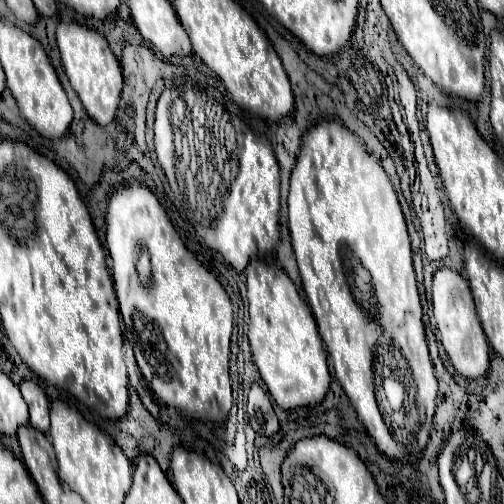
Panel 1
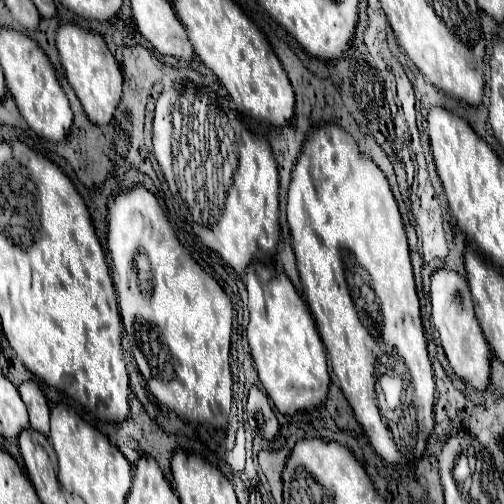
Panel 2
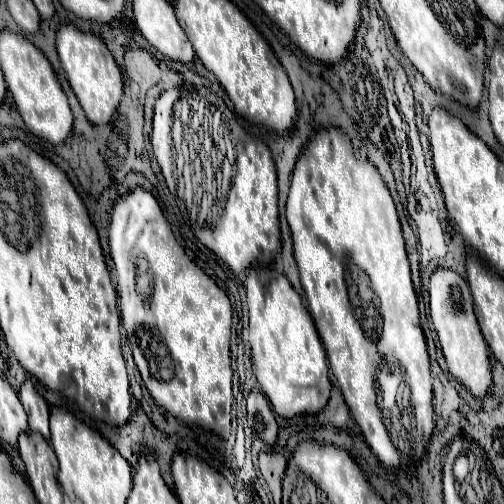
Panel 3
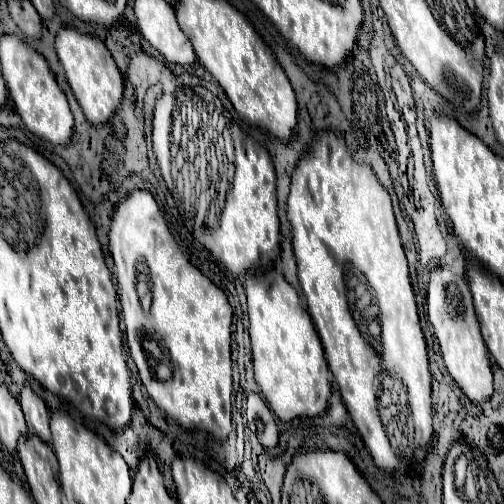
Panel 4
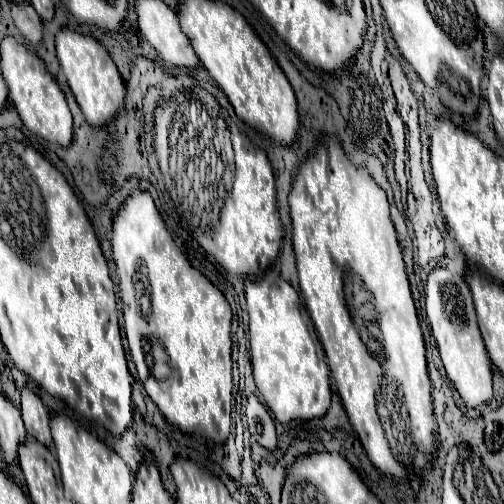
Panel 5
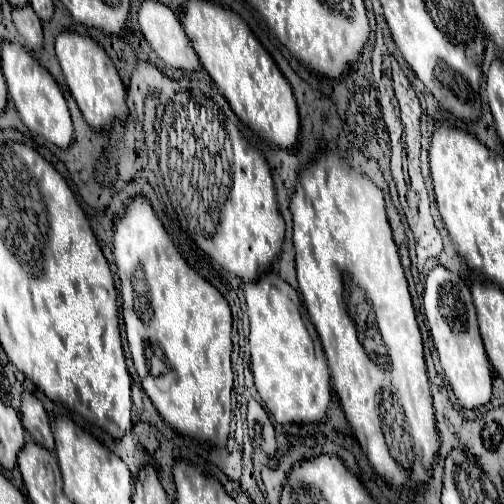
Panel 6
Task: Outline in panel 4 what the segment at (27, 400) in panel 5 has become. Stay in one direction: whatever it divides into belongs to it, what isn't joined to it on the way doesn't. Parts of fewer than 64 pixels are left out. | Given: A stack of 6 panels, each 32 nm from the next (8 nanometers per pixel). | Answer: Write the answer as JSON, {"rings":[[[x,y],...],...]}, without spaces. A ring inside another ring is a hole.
{"rings":[[[28,384],[20,392],[20,406],[22,406],[24,418],[26,418],[28,432],[38,436],[40,440],[46,440],[46,444],[50,444],[52,438],[50,438],[50,428],[48,428],[48,420],[50,420],[48,408],[46,408],[44,400],[40,396],[36,396]]]}

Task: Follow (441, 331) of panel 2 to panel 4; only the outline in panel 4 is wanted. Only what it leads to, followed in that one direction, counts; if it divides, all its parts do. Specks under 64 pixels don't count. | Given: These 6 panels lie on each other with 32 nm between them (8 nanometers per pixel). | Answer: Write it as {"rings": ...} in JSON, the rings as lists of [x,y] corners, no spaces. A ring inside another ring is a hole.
{"rings":[[[434,268],[430,272],[428,280],[428,290],[426,290],[426,312],[428,320],[434,328],[434,336],[440,344],[442,360],[452,376],[452,380],[458,384],[462,394],[472,402],[480,404],[492,396],[492,362],[488,348],[482,340],[480,326],[474,314],[472,306],[472,294],[468,288],[466,278],[456,276],[448,268]]]}

